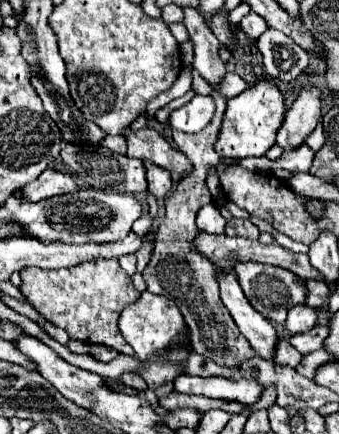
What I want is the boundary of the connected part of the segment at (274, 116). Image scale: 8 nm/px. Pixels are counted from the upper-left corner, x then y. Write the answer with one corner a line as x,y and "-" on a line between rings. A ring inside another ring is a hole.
269,81
255,83
241,95
227,101
227,111
215,143
215,151
221,157
233,157
233,159
265,155
265,151
271,145
275,145
275,133
283,121
283,113
285,113
285,103
279,89

